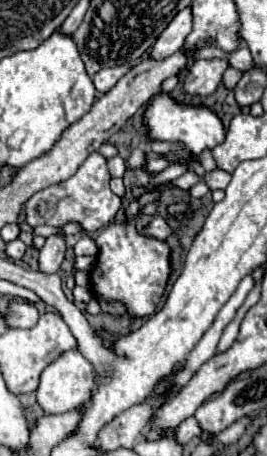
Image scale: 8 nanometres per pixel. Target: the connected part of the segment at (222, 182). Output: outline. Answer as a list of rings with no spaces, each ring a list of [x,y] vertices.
[[[215,169],[215,171],[207,173],[203,181],[209,185],[209,189],[225,189],[229,185],[229,181],[231,181],[231,175],[227,171]]]

